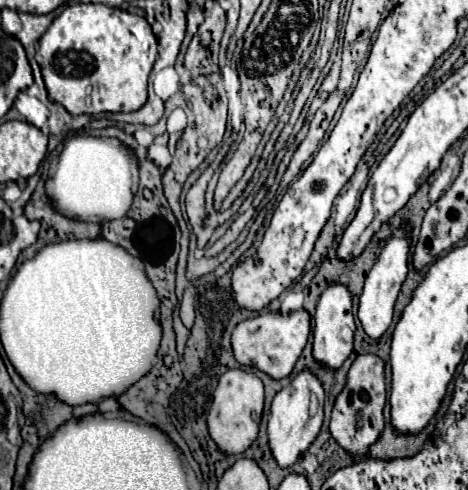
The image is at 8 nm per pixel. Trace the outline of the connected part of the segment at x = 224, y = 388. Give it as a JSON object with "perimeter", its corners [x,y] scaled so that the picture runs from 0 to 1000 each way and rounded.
{"perimeter":[[[513,751],[479,759],[479,767],[466,776],[457,820],[444,845],[444,882],[483,931],[526,922],[534,906],[551,894],[560,837],[564,837],[564,788],[556,771]]]}

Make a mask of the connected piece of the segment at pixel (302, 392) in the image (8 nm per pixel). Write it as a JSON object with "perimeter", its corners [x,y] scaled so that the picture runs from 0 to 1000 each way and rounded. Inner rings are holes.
{"perimeter":[[[645,755],[611,792],[603,792],[585,808],[577,829],[577,853],[573,853],[573,906],[598,955],[624,951],[675,898],[688,869],[688,833],[692,833],[688,784],[658,755]],[[654,865],[658,865],[658,878],[654,878]]]}

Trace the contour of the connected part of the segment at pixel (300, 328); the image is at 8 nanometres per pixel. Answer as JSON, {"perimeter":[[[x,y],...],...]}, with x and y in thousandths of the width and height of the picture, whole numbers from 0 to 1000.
{"perimeter":[[[637,633],[628,641],[551,641],[534,653],[513,657],[496,678],[496,710],[500,731],[521,747],[543,747],[568,759],[585,776],[603,776],[620,767],[632,735],[641,731],[662,686],[662,645],[654,633]]]}

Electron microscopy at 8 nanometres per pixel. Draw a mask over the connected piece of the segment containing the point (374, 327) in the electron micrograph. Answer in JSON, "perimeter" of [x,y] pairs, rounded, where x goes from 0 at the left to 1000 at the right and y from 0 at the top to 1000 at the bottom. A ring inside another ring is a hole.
{"perimeter":[[[863,461],[850,482],[838,482],[825,502],[812,514],[808,535],[795,543],[778,592],[769,600],[769,620],[765,620],[765,653],[778,669],[778,678],[795,690],[808,694],[829,665],[838,661],[838,637],[842,637],[842,616],[855,596],[855,584],[872,559],[872,514],[876,514],[876,461]]]}

